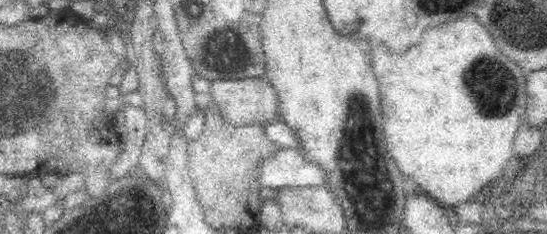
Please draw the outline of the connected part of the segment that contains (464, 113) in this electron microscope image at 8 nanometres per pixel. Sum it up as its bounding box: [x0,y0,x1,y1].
[372,16,528,212]

